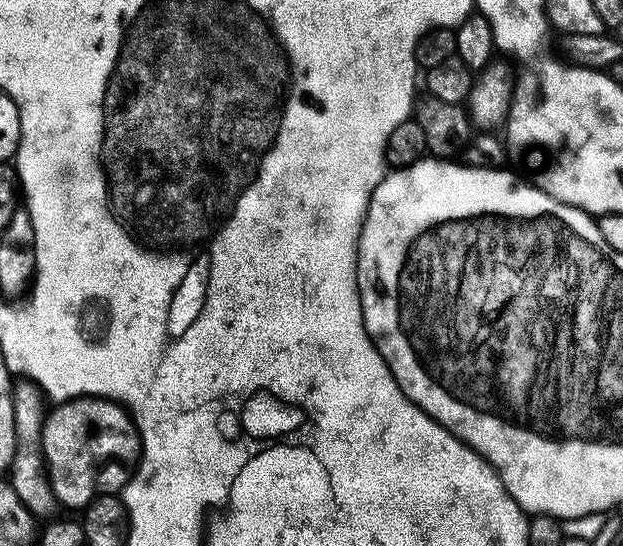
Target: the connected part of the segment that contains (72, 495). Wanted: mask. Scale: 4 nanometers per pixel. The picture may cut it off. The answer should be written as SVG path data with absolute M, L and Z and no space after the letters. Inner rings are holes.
M102 398L59 403L42 424L42 461L52 492L63 507L81 511L100 494L118 494L130 480L142 441L125 406Z

